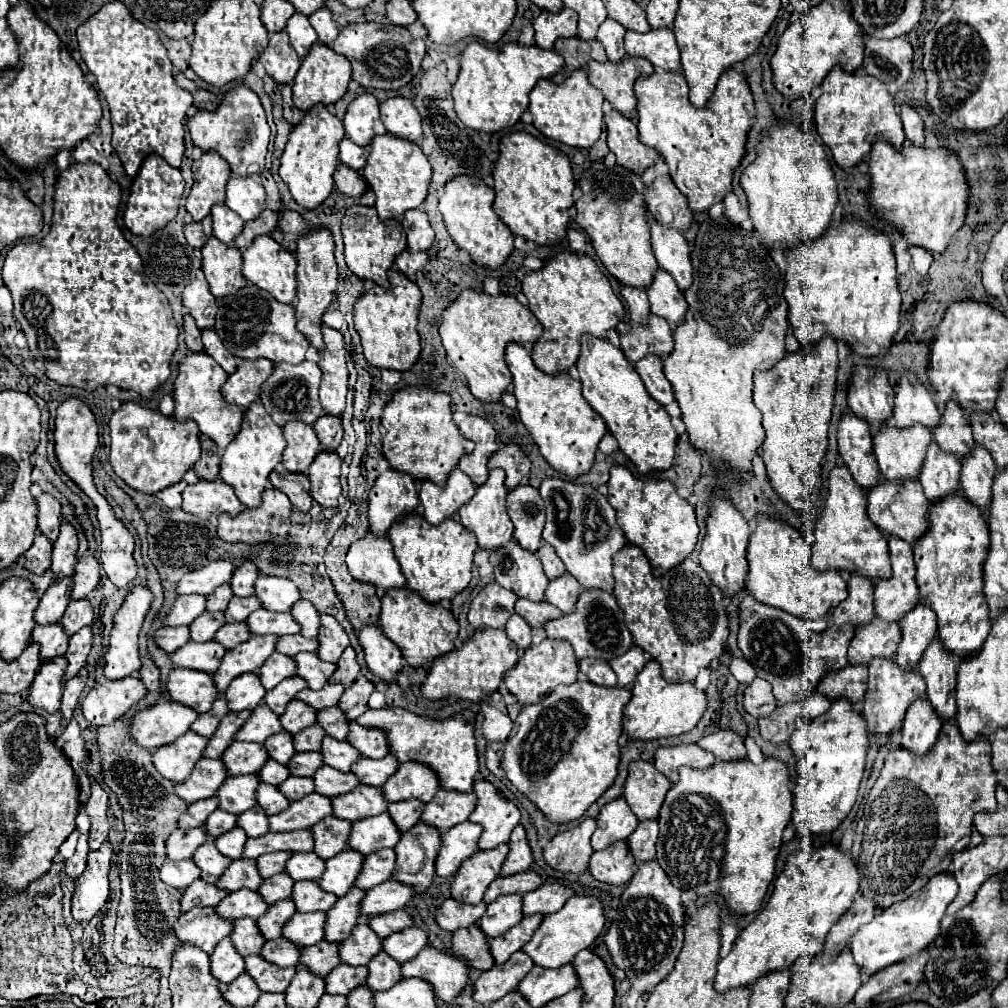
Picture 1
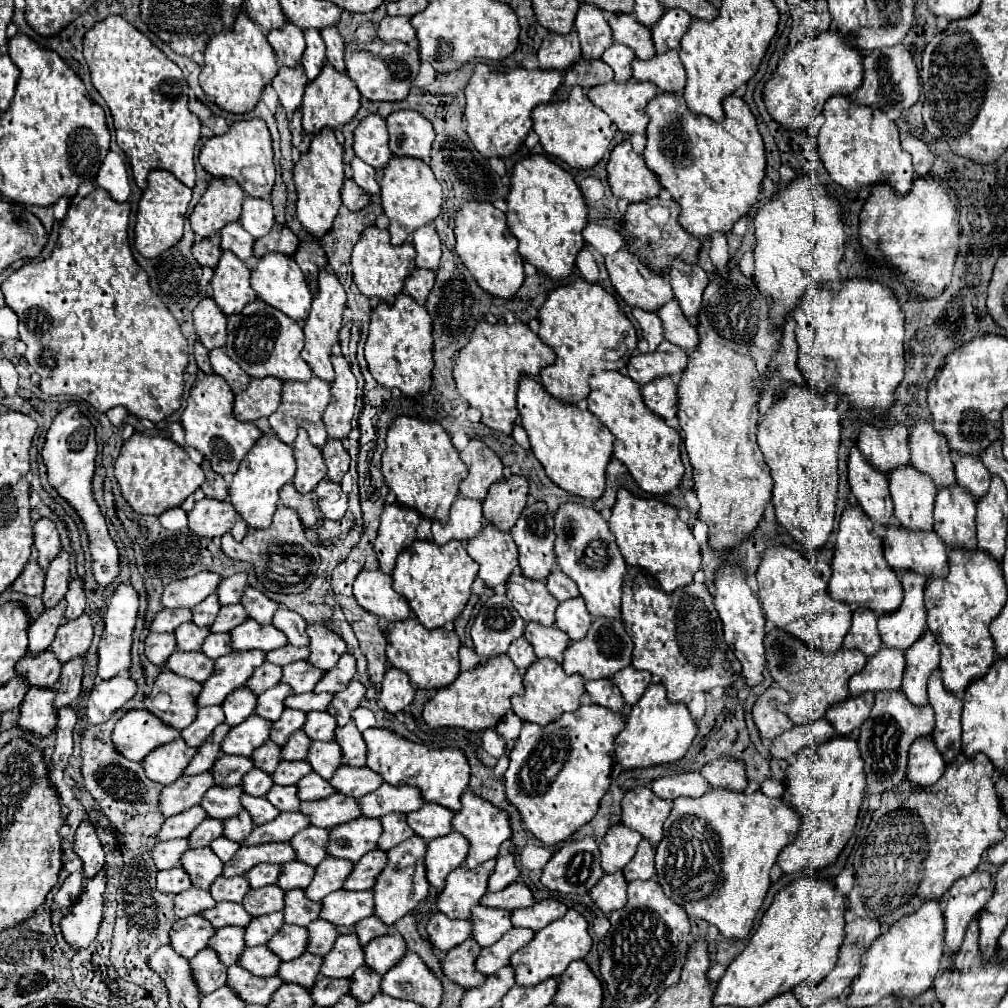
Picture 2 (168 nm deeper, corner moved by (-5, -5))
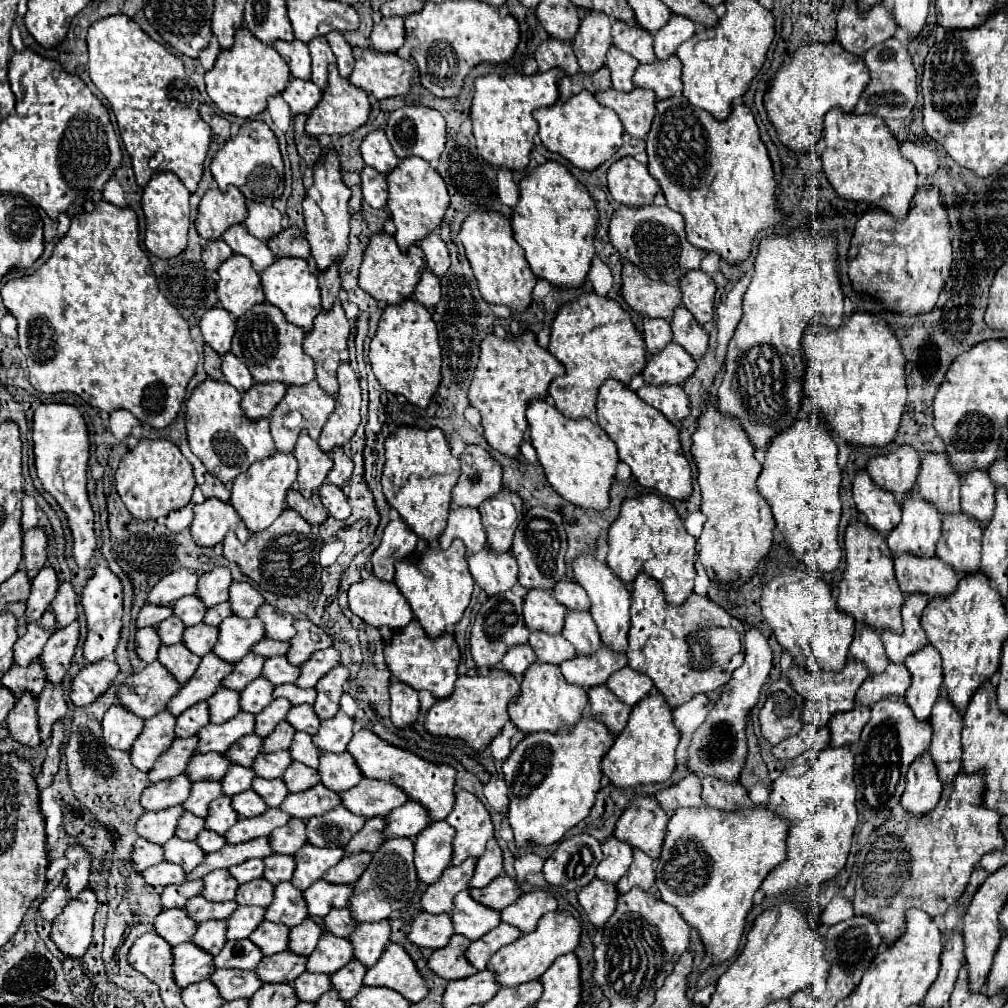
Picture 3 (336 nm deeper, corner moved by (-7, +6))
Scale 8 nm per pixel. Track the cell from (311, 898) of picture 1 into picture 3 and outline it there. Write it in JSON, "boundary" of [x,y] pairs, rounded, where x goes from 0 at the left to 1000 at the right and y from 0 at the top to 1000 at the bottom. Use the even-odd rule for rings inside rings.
{"boundary":[[[290,875],[276,877],[272,881],[272,893],[264,901],[264,913],[278,915],[284,919],[294,919],[306,909],[306,899],[298,889],[298,883],[290,879]]]}

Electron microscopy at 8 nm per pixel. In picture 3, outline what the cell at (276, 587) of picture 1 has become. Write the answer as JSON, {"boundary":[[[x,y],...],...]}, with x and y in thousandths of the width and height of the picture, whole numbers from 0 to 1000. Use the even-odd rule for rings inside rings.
{"boundary":[[[232,577],[228,581],[230,607],[240,613],[254,611],[254,603],[258,603],[262,597],[262,591],[256,585],[252,585],[246,577]]]}

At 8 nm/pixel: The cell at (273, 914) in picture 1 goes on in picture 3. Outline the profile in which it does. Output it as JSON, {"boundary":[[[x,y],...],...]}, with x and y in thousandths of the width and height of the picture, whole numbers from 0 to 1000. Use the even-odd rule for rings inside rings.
{"boundary":[[[236,899],[234,905],[226,911],[226,925],[224,925],[224,929],[228,933],[246,931],[260,915],[262,915],[262,901]]]}

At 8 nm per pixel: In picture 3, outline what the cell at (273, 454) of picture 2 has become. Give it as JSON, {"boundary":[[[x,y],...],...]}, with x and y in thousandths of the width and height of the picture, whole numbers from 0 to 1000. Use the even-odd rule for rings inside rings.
{"boundary":[[[274,446],[270,452],[266,452],[266,456],[256,456],[254,460],[250,460],[246,464],[246,468],[234,472],[234,476],[230,480],[228,500],[238,510],[238,514],[246,522],[246,526],[250,526],[250,528],[264,526],[280,510],[282,498],[284,498],[284,486],[294,476],[294,464],[296,464],[296,460],[294,460],[294,452],[290,448]]]}

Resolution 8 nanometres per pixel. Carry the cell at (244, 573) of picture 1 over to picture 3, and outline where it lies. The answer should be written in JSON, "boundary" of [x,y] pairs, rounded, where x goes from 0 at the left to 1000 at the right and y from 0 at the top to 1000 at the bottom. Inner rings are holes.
{"boundary":[[[218,562],[218,563],[212,563],[210,567],[204,567],[204,569],[198,571],[196,587],[194,589],[208,603],[208,601],[214,601],[214,599],[226,595],[226,583],[228,583],[228,579],[230,579],[228,563]]]}

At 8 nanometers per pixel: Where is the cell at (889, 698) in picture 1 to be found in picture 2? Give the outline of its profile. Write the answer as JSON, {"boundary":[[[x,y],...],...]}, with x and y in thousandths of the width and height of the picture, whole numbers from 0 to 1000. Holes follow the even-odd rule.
{"boundary":[[[893,686],[871,688],[863,713],[853,721],[853,729],[851,729],[851,743],[857,753],[857,767],[859,767],[859,789],[877,789],[879,785],[891,783],[895,779],[895,775],[899,773],[899,755],[901,755],[903,739],[907,735],[911,735],[913,731],[925,729],[925,725],[927,725],[927,705],[923,699],[919,699],[919,701],[915,701],[915,705],[911,705],[911,701],[907,701]]]}

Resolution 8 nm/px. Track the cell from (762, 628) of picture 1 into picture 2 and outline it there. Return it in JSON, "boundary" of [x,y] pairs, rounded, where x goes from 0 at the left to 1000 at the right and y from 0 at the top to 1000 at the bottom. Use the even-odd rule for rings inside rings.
{"boundary":[[[768,624],[760,630],[760,662],[772,682],[782,686],[784,697],[780,697],[778,705],[790,719],[800,719],[815,713],[819,705],[837,695],[841,691],[841,676],[845,670],[855,666],[859,654],[851,650],[851,646],[829,646],[827,650],[815,650],[800,642],[794,634],[780,630],[774,624]]]}

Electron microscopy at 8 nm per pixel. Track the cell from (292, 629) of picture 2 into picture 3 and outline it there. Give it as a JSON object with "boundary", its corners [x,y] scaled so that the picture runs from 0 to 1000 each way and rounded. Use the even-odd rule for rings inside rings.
{"boundary":[[[260,599],[260,601],[256,603],[256,613],[258,613],[258,615],[262,617],[262,621],[264,621],[264,633],[286,637],[286,635],[290,635],[290,631],[294,629],[292,611],[276,607],[270,599]]]}

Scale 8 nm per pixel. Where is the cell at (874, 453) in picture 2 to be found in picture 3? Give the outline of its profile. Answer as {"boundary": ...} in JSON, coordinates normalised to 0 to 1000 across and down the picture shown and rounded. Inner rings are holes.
{"boundary":[[[895,440],[889,442],[887,448],[863,454],[859,466],[869,480],[895,496],[907,484],[913,466],[913,454],[905,442]]]}

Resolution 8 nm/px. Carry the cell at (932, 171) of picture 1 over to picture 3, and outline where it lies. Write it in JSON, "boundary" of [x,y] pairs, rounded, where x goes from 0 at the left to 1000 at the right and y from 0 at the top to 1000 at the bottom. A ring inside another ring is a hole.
{"boundary":[[[917,185],[911,188],[911,194],[897,218],[889,218],[881,214],[881,210],[873,210],[873,206],[861,206],[851,214],[843,242],[843,280],[847,288],[873,296],[885,310],[923,310],[929,304],[933,288],[942,276],[942,262],[942,220],[933,187]]]}

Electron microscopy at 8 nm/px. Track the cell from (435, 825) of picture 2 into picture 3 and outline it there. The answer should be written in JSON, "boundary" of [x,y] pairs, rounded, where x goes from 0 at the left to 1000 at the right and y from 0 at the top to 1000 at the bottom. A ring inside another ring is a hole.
{"boundary":[[[405,794],[397,802],[389,804],[383,815],[385,819],[381,825],[385,831],[399,831],[399,829],[413,831],[415,825],[419,825],[423,819],[429,817],[429,813],[425,815],[425,806],[421,806],[417,798],[411,798],[411,794]]]}

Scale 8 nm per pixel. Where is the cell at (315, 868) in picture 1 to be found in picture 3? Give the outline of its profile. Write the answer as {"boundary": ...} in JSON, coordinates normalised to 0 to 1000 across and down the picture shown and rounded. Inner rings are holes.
{"boundary":[[[268,847],[266,851],[262,851],[264,863],[262,863],[262,871],[266,875],[270,875],[272,879],[282,875],[282,873],[290,873],[290,865],[294,861],[292,849],[282,849],[282,847]]]}

